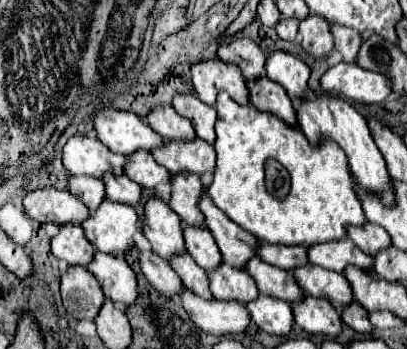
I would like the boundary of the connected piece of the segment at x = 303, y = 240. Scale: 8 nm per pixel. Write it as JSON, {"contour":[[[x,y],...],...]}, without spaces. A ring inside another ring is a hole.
{"contour":[[[220,93],[216,111],[214,149],[218,159],[208,195],[236,225],[264,243],[306,247],[340,241],[348,235],[350,225],[364,225],[362,201],[354,191],[348,159],[338,145],[324,141],[324,145],[316,149],[308,145],[308,139],[300,129],[292,129],[290,125],[284,125],[284,121],[252,109],[252,105],[238,105],[228,93]],[[270,157],[280,161],[290,173],[290,193],[284,201],[272,197],[264,185],[264,163]]]}

